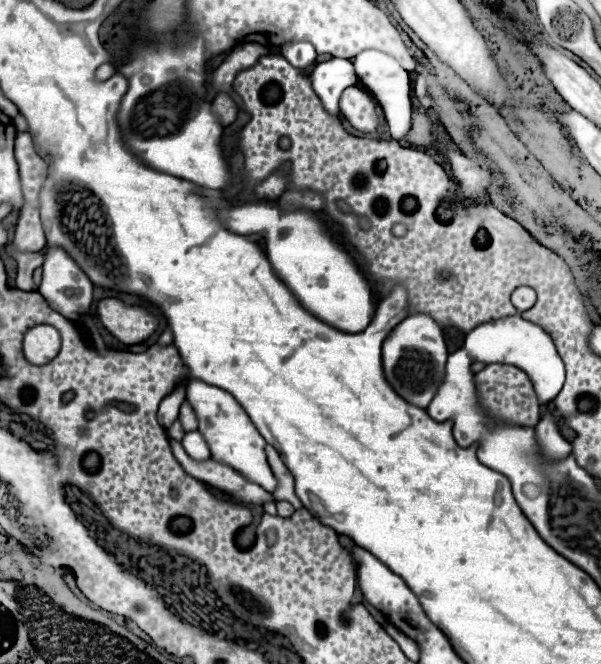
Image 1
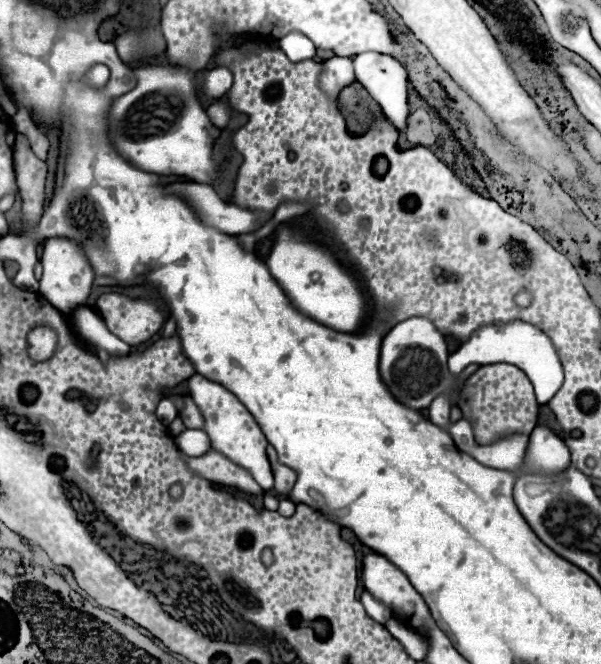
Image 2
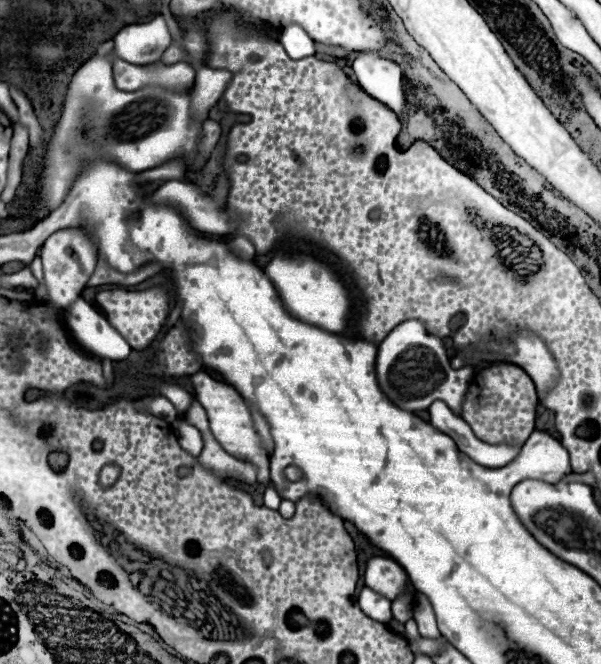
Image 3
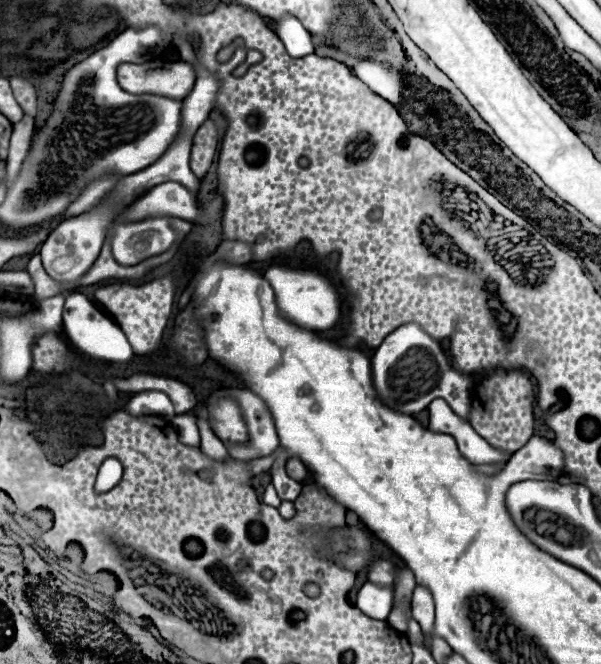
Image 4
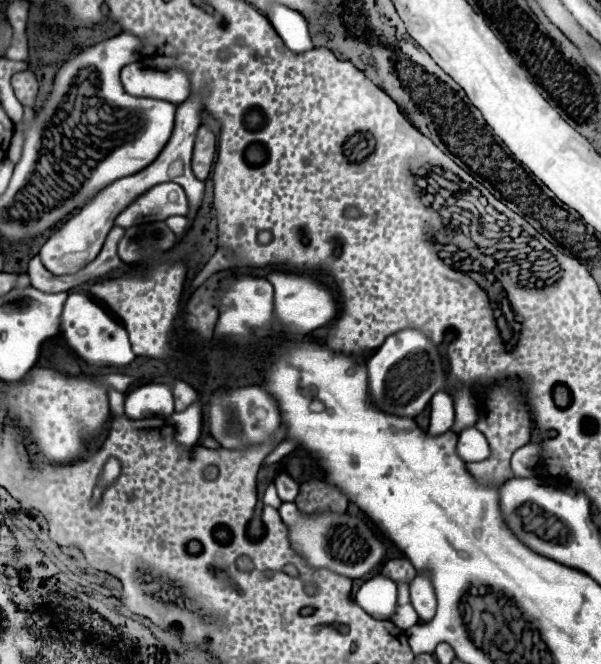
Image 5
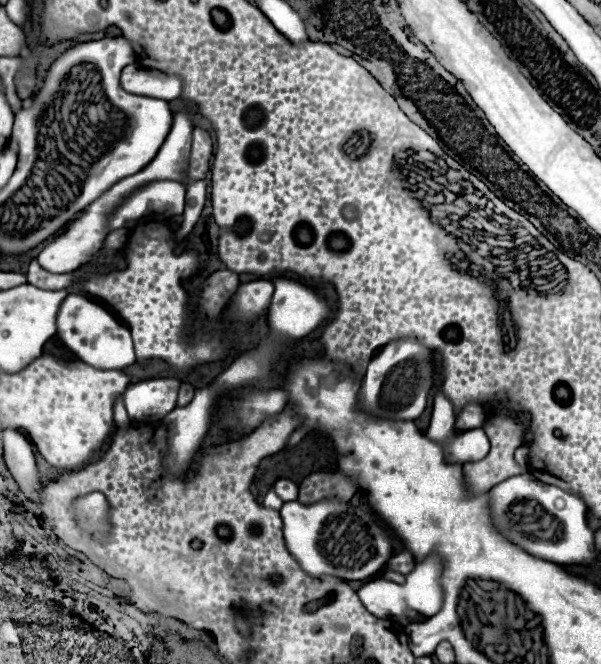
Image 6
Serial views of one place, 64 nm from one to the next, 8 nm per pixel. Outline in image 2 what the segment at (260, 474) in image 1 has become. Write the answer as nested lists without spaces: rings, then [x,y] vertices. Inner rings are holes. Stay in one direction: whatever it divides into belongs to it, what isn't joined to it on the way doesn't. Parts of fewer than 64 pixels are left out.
[[[194,374],[188,380],[188,394],[204,418],[202,430],[208,434],[212,448],[216,452],[220,452],[222,456],[226,456],[228,460],[232,460],[234,464],[238,464],[240,468],[248,470],[264,490],[272,490],[274,476],[270,470],[270,462],[266,458],[268,442],[266,442],[262,430],[258,428],[258,424],[254,422],[254,418],[250,416],[250,412],[244,408],[244,404],[230,390],[226,390],[220,384],[214,384],[198,374]]]

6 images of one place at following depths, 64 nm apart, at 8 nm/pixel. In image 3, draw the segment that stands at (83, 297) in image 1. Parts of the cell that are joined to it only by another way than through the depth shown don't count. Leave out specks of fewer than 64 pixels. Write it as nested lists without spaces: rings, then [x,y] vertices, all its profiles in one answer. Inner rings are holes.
[[[78,230],[54,232],[54,236],[50,236],[42,244],[40,258],[44,264],[44,286],[48,292],[48,300],[58,304],[60,308],[68,308],[72,302],[78,300],[78,296],[82,296],[86,282],[90,280],[90,276],[96,270],[94,244],[90,242],[90,238],[84,232],[78,232]]]

